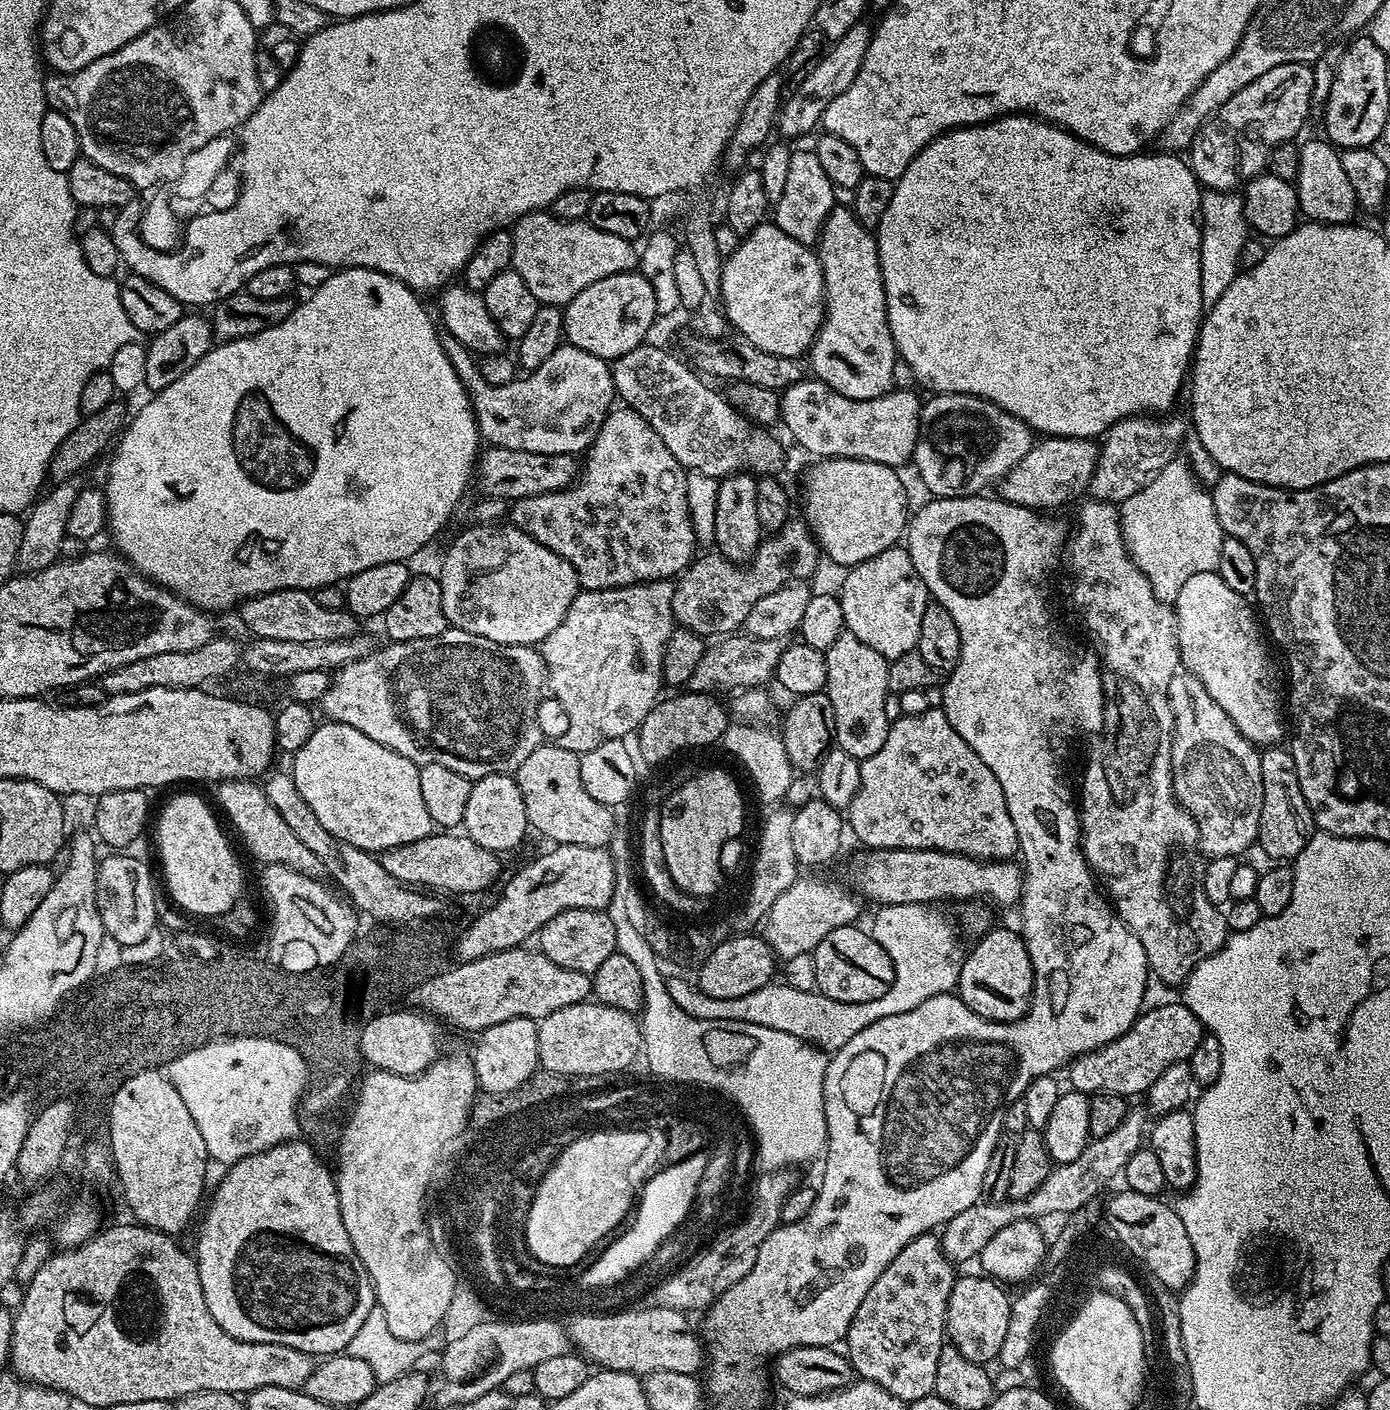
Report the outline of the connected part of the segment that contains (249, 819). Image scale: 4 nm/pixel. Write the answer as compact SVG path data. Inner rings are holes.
M221 780L215 785L216 800L220 803L219 811L228 815L230 823L236 827L242 843L248 847L248 852L254 859L260 860L261 865L281 864L290 870L298 870L307 876L317 878L325 875L322 862L294 835L294 830L286 826L282 814L270 806L270 798L266 798L263 787L252 780Z

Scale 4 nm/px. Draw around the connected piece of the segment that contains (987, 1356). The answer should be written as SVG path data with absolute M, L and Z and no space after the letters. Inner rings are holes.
M957 1275L952 1293L948 1299L947 1339L962 1354L962 1358L970 1358L970 1362L991 1365L999 1357L1002 1342L1006 1339L1006 1330L1010 1326L1010 1310L1012 1300L1007 1296L1005 1285L987 1275Z

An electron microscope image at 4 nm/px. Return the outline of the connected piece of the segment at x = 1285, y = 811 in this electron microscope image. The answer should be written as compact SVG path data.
M1268 746L1260 752L1260 765L1262 766L1262 810L1260 811L1260 825L1258 826L1258 834L1256 835L1258 841L1258 848L1261 848L1266 855L1269 856L1269 861L1272 862L1292 862L1295 861L1296 856L1306 846L1306 842L1312 837L1314 831L1314 810L1306 802L1306 794L1302 794L1302 786L1298 786L1298 770L1294 766L1294 758L1291 751L1284 746Z

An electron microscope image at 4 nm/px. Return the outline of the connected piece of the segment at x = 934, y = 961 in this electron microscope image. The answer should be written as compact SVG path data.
M885 904L877 907L872 920L872 937L890 954L894 962L894 982L882 998L870 1002L843 1004L820 994L806 990L794 990L794 986L773 982L746 994L742 998L710 998L701 995L698 1015L703 1020L729 1020L750 1022L754 1026L770 1026L770 1030L782 1030L782 1034L794 1034L794 1038L814 1044L825 1053L838 1051L858 1030L866 1030L878 1018L890 1018L890 1014L906 1014L914 1006L922 1006L926 998L934 998L943 992L952 992L960 983L960 963L965 949L960 949L960 936L956 928L930 904Z

